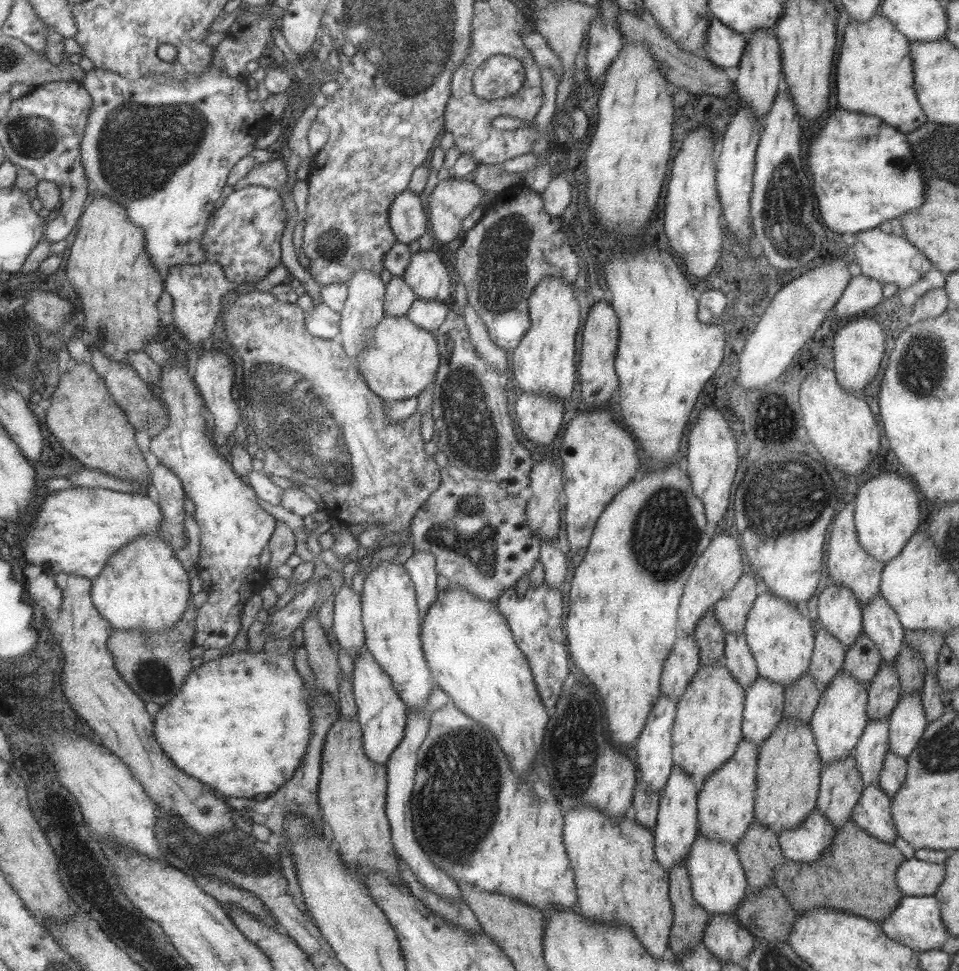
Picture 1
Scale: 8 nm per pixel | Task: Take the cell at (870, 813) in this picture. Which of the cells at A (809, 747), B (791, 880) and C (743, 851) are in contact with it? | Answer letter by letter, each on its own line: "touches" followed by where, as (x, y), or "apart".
A: apart
B: touches (868, 832)
C: apart

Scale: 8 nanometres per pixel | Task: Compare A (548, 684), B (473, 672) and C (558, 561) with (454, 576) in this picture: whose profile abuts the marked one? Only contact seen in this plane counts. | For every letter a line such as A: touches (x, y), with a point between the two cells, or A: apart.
A: touches (502, 592)
B: touches (472, 593)
C: touches (538, 549)

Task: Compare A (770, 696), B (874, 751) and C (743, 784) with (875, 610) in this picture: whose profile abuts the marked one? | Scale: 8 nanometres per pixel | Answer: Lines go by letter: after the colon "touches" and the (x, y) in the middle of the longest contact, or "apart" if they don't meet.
A: apart
B: apart
C: apart

